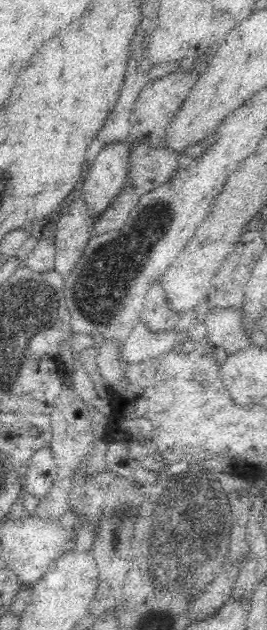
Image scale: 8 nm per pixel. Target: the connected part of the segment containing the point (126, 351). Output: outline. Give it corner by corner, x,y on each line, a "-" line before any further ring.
140,321
120,349
121,361
140,362
160,358
179,341
178,330
154,333

